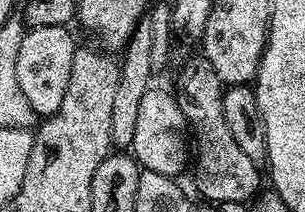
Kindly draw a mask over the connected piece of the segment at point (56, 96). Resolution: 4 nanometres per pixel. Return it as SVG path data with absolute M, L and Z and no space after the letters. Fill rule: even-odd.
M35 26L26 29L20 45L16 73L24 95L31 102L37 116L48 116L59 112L63 96L67 96L67 80L71 80L71 64L75 41L64 26Z

